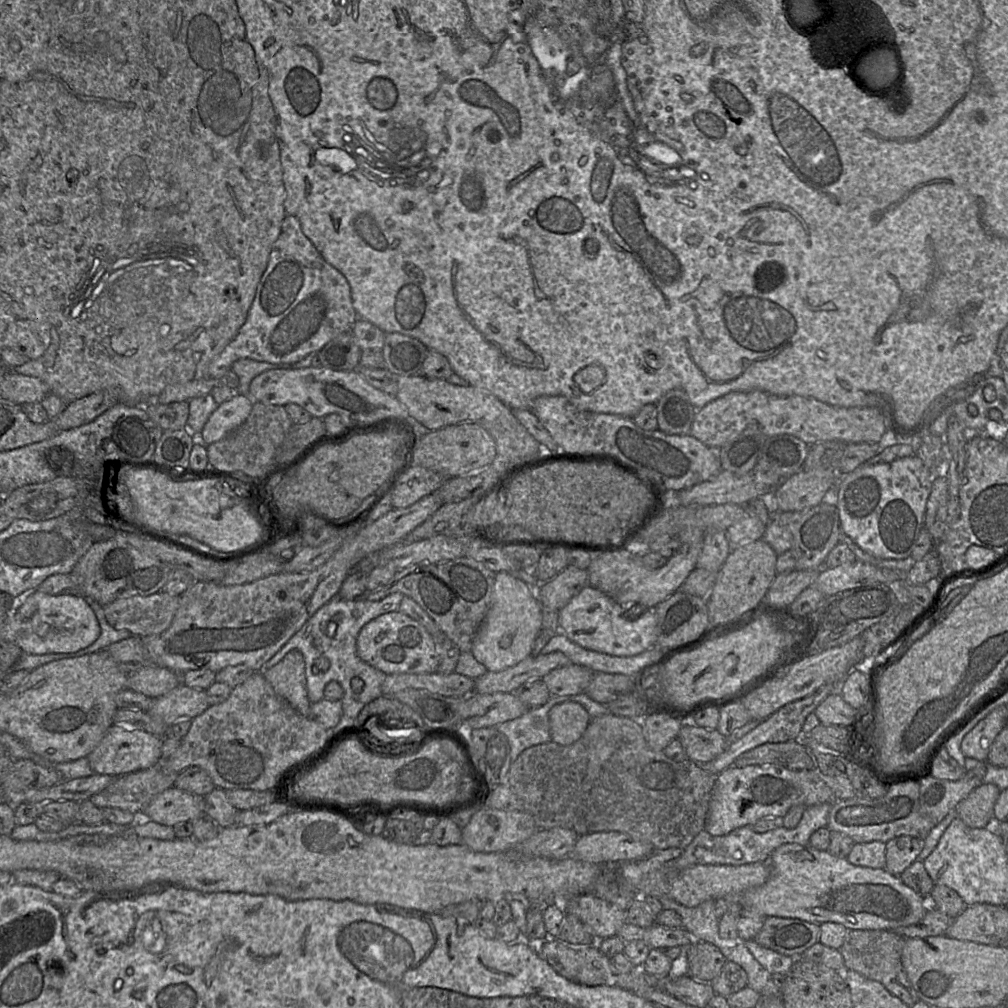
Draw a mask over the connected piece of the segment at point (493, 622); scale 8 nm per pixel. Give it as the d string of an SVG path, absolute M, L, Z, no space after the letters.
M507 571L496 573L489 610L473 640L472 653L488 671L501 671L531 655L535 637L541 629L542 608L529 585Z

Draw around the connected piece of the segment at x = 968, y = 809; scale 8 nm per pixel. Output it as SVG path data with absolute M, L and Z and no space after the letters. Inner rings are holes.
M982 783L956 806L955 812L957 817L971 828L985 828L994 817L994 806L999 798L1000 792L1001 790L995 784Z

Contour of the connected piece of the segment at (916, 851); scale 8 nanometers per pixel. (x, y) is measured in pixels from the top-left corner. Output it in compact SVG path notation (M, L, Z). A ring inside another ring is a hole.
M900 836L885 843L885 869L890 874L899 876L917 860L924 847L924 839Z

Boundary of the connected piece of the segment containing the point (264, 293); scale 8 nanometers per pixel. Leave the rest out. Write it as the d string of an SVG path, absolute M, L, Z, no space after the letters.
M286 215L279 236L272 246L269 254L267 267L259 281L253 303L249 309L247 319L243 326L240 328L237 336L225 347L221 354L209 365L208 377L213 379L221 379L226 372L228 372L232 364L241 358L250 358L256 361L269 362L269 363L296 363L304 359L311 353L318 353L329 341L337 337L339 334L351 331L358 315L353 307L351 298L350 285L345 276L324 260L313 243L304 235L299 220L292 215Z

